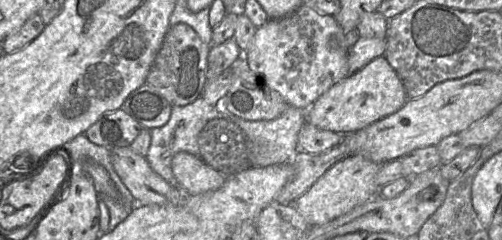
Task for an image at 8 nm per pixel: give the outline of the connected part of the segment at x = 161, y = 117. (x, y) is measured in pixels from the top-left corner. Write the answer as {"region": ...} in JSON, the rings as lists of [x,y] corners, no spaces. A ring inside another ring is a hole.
{"region":[[[144,84],[128,95],[120,109],[135,119],[142,128],[152,130],[169,121],[172,106],[154,87]]]}

